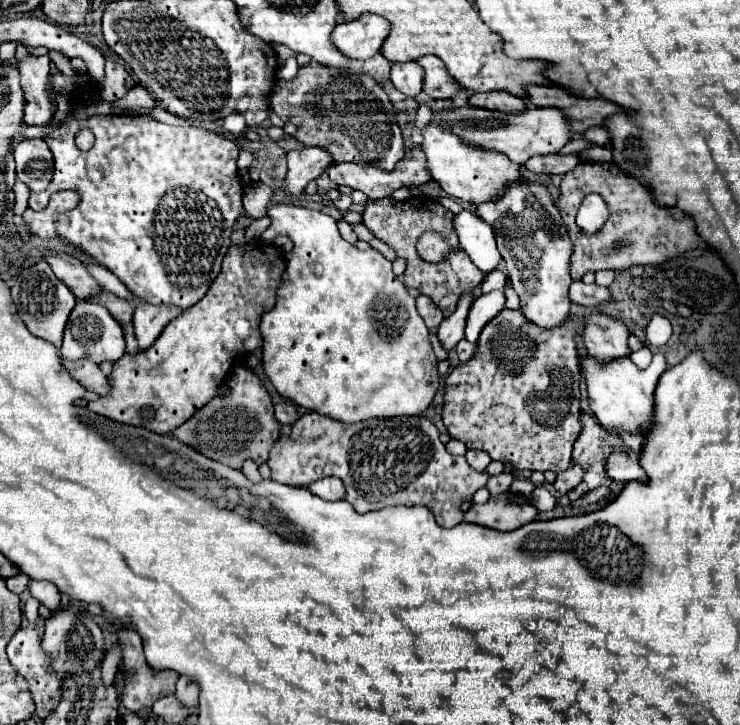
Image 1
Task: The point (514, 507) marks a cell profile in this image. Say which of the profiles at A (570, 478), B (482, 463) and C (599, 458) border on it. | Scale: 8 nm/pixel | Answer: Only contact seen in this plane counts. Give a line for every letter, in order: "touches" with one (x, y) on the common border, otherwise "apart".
A: apart
B: apart
C: apart

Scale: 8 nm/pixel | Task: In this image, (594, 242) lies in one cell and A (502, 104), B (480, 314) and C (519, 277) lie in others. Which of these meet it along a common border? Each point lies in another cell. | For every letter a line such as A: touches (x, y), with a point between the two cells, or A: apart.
A: apart
B: apart
C: touches (571, 255)

